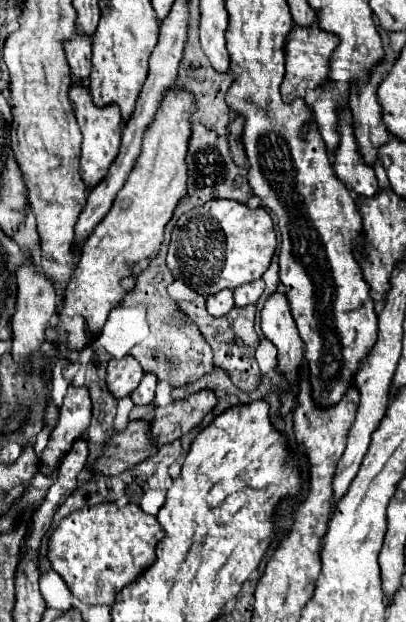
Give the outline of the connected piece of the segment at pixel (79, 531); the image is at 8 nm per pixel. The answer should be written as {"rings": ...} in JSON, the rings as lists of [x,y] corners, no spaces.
{"rings":[[[101,504],[101,506],[89,506],[89,510],[77,510],[77,514],[71,514],[65,518],[49,540],[49,560],[53,570],[61,574],[73,596],[77,596],[85,604],[113,604],[115,594],[137,580],[155,560],[157,544],[165,538],[165,532],[161,530],[155,516],[143,512],[137,504],[127,504],[123,508],[117,508],[115,504]]]}

